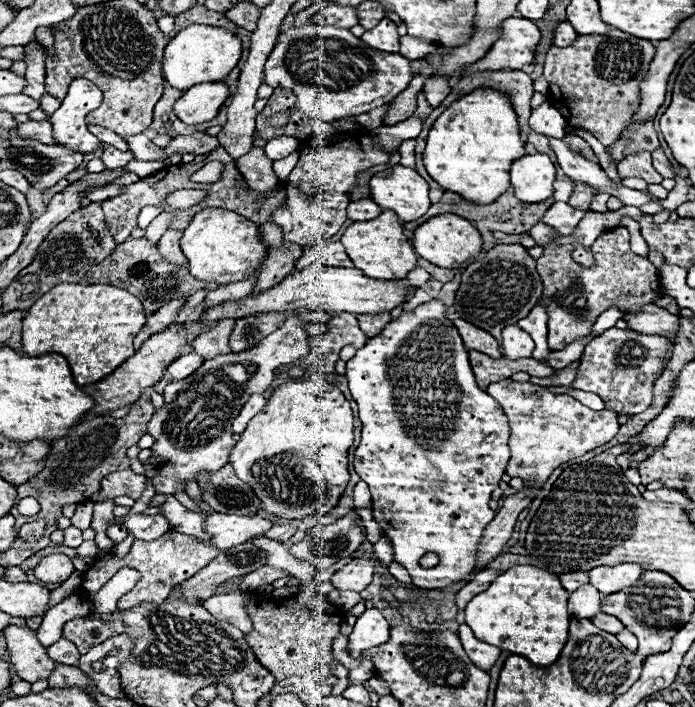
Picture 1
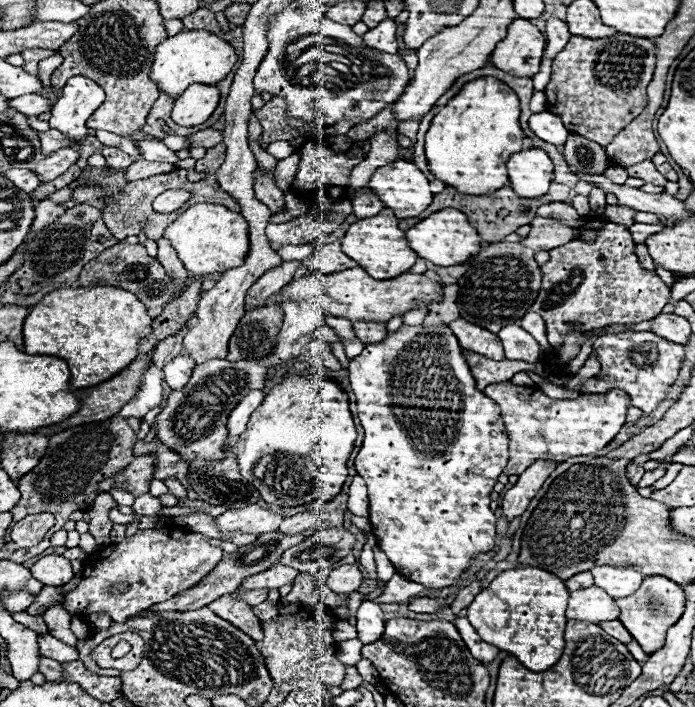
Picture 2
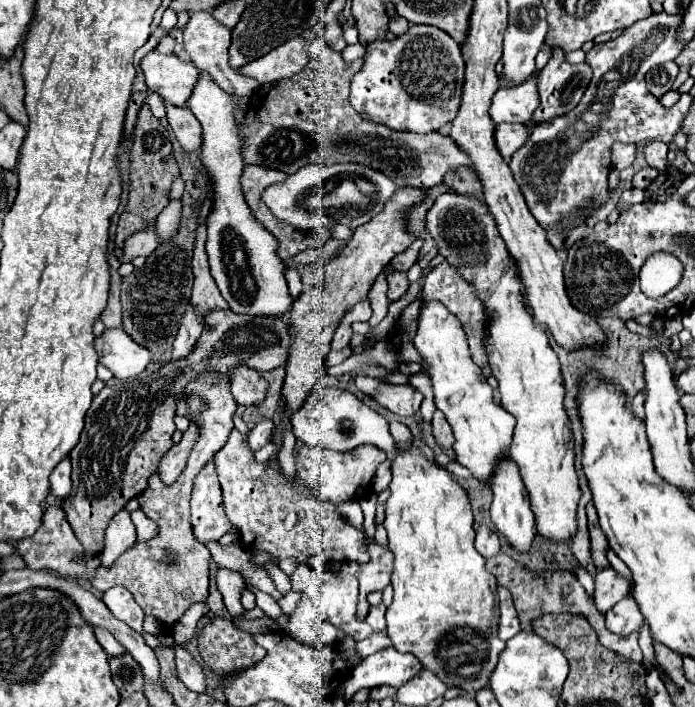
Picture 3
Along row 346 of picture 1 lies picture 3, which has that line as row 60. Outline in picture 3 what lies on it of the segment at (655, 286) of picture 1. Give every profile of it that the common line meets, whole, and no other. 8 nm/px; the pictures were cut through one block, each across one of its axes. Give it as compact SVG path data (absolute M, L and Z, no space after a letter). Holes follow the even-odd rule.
M554 48L550 62L538 74L540 106L532 114L532 120L530 122L532 124L540 124L540 122L548 122L548 120L552 120L556 116L562 116L566 112L572 112L578 106L584 90L588 88L590 78L592 78L592 70L590 70L590 66L586 62L582 62L582 64L568 64L564 60L564 52L560 48Z

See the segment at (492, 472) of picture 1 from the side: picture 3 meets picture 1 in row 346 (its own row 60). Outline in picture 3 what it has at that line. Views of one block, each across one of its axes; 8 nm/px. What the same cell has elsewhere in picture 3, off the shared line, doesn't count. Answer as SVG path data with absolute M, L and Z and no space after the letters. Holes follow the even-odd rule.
M410 24L408 32L394 40L368 44L362 68L350 82L350 104L366 120L400 132L428 134L456 118L464 86L464 58L460 44L444 30Z

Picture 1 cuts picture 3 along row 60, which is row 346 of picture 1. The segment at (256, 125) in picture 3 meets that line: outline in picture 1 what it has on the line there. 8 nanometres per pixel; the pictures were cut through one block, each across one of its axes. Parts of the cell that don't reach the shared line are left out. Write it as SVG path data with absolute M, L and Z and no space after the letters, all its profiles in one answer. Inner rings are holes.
M336 312L324 324L328 328L324 334L308 338L310 352L302 362L308 370L314 370L318 374L334 374L334 366L338 362L340 350L348 344L362 348L368 338L358 328L356 316L348 312Z

